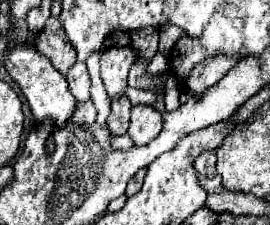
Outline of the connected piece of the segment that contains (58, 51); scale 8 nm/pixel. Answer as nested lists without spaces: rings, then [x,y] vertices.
[[[50,18],[42,32],[36,34],[36,50],[46,56],[60,74],[66,74],[68,68],[76,62],[76,50],[68,42],[68,36],[64,34],[58,18]]]

